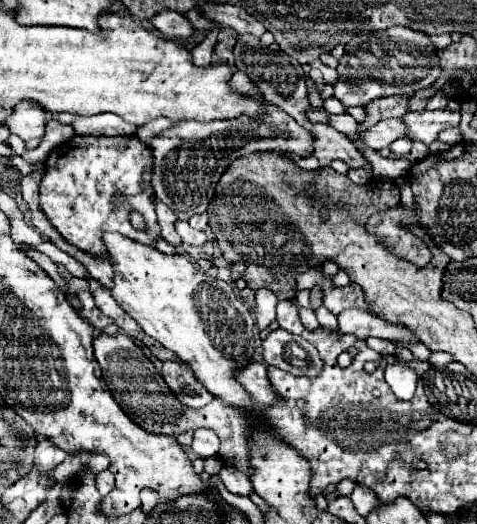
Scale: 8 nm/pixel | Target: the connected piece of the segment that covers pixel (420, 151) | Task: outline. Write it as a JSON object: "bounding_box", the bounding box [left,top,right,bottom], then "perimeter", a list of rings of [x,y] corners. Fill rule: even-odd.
{"bounding_box":[408,140,429,164],"perimeter":[[[412,140],[413,148],[411,148],[411,156],[408,156],[408,160],[414,164],[419,160],[423,160],[429,155],[429,150],[427,150],[427,146],[423,144],[423,142],[419,142],[419,140]]]}

